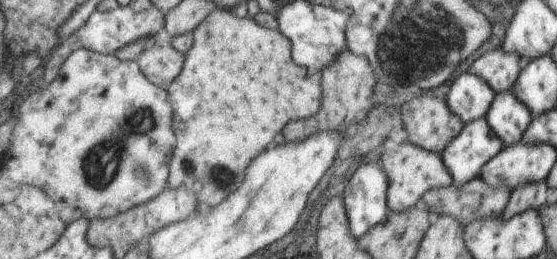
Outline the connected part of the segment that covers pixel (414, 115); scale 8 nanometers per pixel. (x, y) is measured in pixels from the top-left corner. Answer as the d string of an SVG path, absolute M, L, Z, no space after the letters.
M416 92L406 98L400 107L403 128L408 132L408 143L427 150L429 153L441 155L446 145L460 134L464 127L459 118L449 110L445 100L438 100L426 94Z

